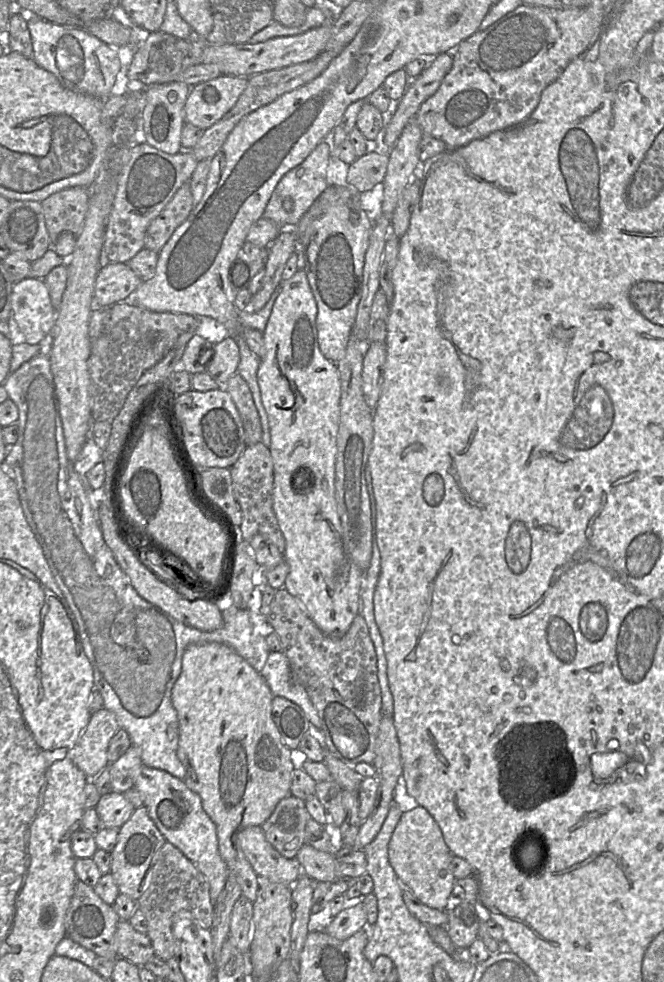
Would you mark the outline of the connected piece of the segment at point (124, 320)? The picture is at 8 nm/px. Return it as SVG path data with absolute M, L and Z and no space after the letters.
M125 303L106 309L107 322L100 335L92 339L88 359L93 421L112 421L142 374L166 355L181 334L195 332L198 327L197 317L184 313L154 312Z

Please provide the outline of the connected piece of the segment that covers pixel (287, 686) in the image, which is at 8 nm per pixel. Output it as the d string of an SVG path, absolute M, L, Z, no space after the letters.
M270 652L259 672L266 681L273 696L284 697L297 704L305 713L311 727L319 736L321 722L305 688L294 677L283 652Z

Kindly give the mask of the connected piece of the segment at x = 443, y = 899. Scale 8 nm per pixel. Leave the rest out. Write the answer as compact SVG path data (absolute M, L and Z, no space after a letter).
M418 805L402 813L389 842L388 856L403 888L410 889L427 906L448 911L456 880L451 870L453 854L444 841L439 825L424 807Z

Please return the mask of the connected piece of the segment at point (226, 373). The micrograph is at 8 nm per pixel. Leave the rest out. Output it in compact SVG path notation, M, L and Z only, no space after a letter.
M227 337L223 341L206 348L202 356L202 365L219 385L225 385L238 370L240 361L239 348L234 338Z

